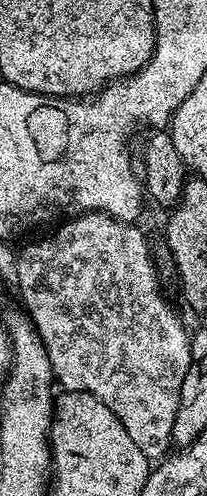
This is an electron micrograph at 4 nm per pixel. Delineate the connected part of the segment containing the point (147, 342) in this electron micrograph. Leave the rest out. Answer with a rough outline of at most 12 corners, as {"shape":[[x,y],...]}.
{"shape":[[67,218],[17,252],[57,386],[151,461],[191,332],[138,225]]}

